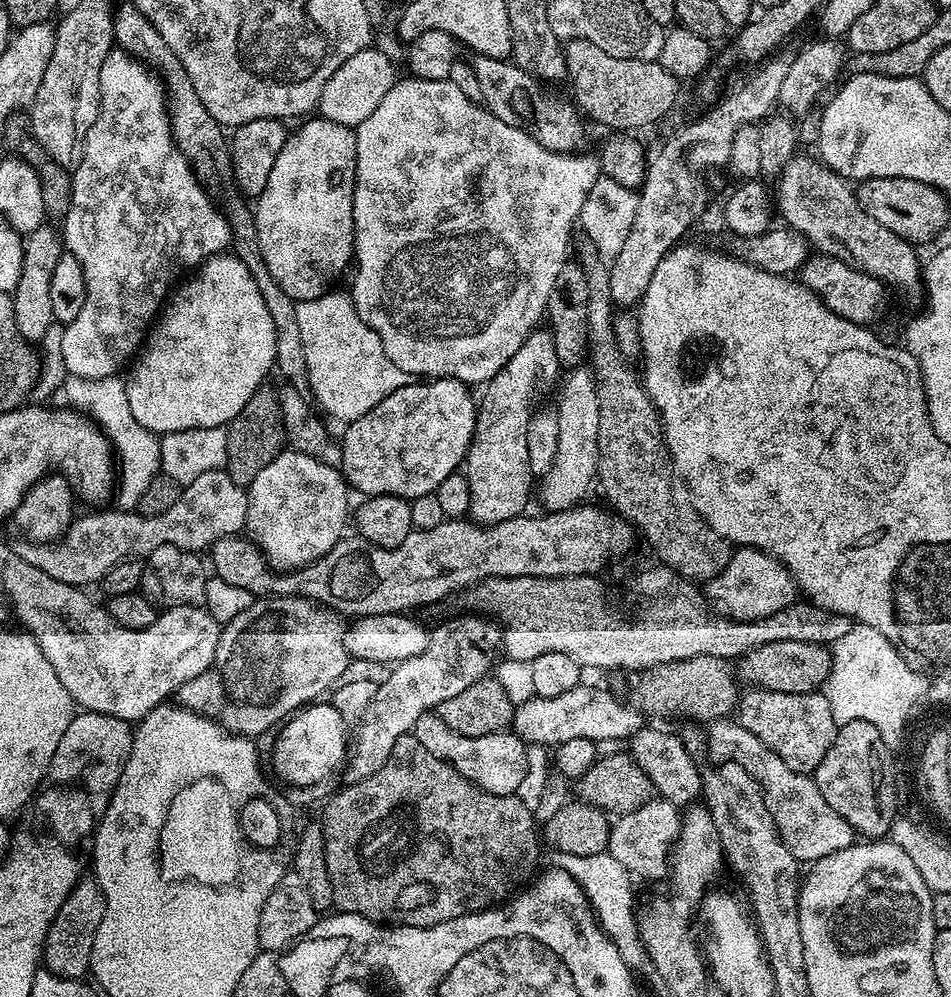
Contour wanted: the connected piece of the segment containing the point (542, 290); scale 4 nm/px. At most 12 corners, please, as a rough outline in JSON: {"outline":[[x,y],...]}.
{"outline":[[449,79],[356,133],[358,318],[483,386],[600,161]]}

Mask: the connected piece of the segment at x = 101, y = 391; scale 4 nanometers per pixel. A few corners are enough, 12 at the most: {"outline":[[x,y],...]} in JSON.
{"outline":[[119,375],[65,379],[118,461],[115,507],[139,509],[161,437],[134,422]]}

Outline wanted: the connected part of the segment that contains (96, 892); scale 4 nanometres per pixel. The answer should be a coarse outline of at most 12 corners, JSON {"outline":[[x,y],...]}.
{"outline":[[90,876],[52,920],[42,957],[58,977],[91,969],[105,896]]}

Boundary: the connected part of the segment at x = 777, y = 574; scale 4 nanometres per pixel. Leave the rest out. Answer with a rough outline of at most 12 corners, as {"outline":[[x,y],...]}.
{"outline":[[743,546],[703,585],[729,620],[761,620],[792,607],[786,565]]}

